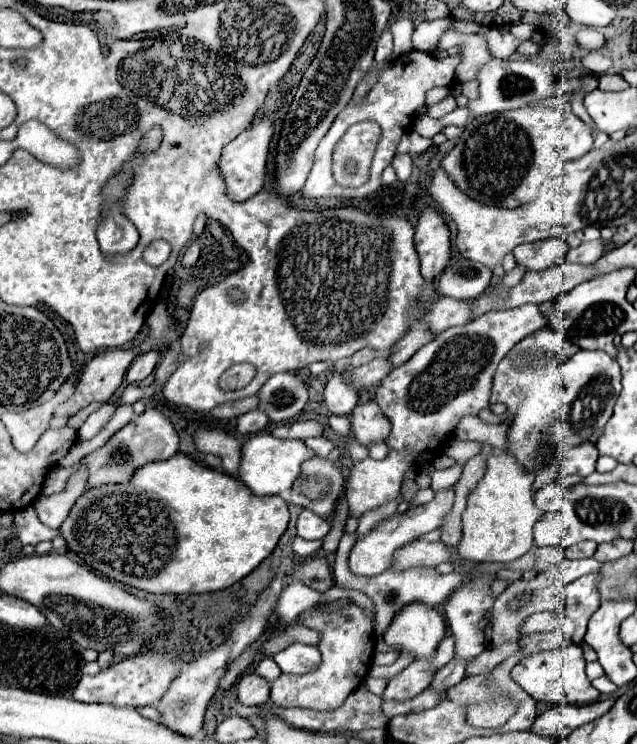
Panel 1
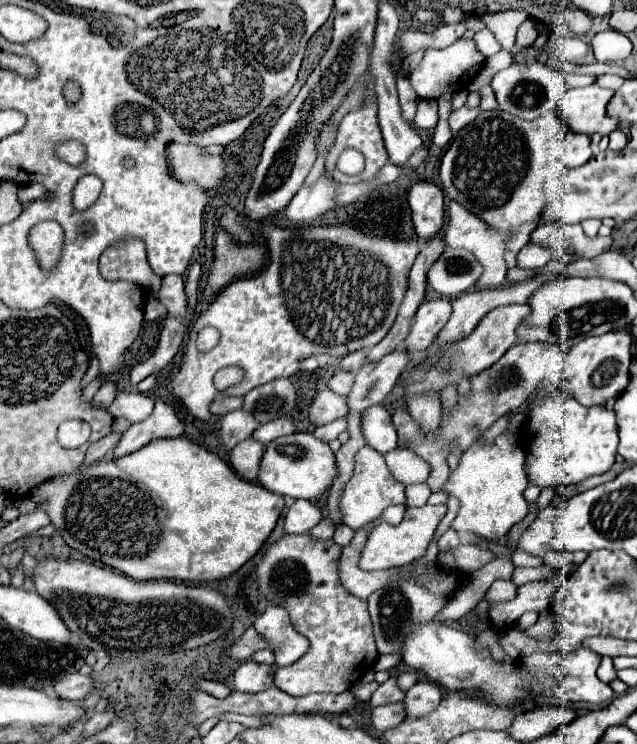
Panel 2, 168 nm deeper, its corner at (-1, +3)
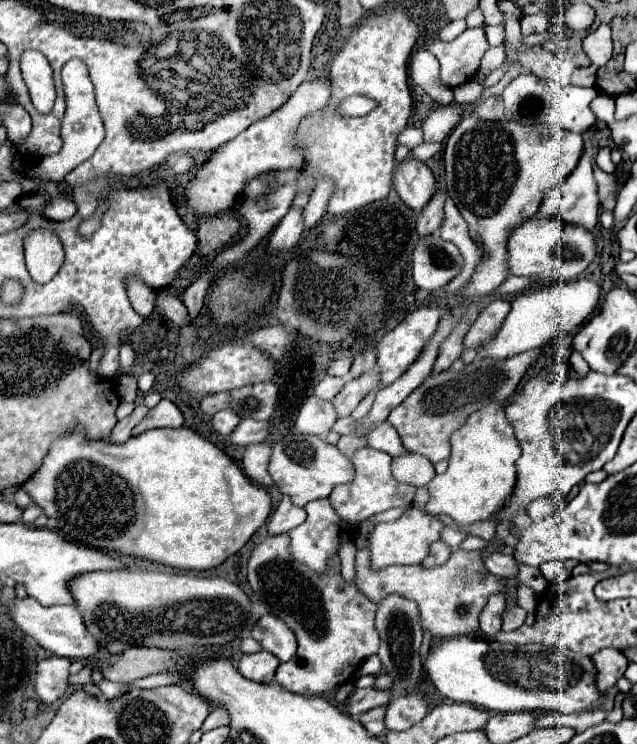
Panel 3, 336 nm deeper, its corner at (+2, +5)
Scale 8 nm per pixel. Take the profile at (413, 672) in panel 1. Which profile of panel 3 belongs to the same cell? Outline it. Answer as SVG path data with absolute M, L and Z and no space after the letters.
M356 689L350 699L346 701L346 709L352 717L358 717L360 713L368 711L368 709L374 709L374 707L380 707L380 705L386 705L390 701L390 691L382 691L382 689Z

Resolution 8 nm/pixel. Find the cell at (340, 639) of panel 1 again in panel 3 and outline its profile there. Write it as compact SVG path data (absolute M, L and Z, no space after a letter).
M270 535L266 537L250 555L248 559L248 583L256 597L266 601L266 609L284 619L286 625L296 633L298 637L298 653L288 663L280 663L276 671L276 683L284 689L296 693L296 695L324 695L328 691L334 691L340 683L348 681L357 671L358 667L370 655L378 651L378 631L374 627L374 613L376 605L366 599L354 585L346 583L340 573L340 557L330 557L330 569L326 575L318 575L316 571L310 571L310 567L298 563L290 555L290 537L288 535Z

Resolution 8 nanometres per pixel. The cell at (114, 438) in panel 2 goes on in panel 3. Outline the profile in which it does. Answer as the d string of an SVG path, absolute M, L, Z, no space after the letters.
M136 405L136 409L134 409L126 419L122 419L122 421L116 423L114 431L110 433L110 437L108 437L106 441L108 441L108 443L124 443L124 441L130 437L134 425L136 425L140 419L144 419L146 413L148 413L148 409L146 409L144 405Z

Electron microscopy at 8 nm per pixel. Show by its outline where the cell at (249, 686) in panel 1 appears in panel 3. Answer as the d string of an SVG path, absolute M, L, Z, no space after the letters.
M260 651L260 653L252 653L252 655L242 655L242 659L238 661L238 671L250 681L272 683L278 665L280 665L280 661L272 653Z

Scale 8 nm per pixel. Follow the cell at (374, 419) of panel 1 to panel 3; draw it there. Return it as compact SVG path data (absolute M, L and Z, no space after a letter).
M382 421L378 423L378 427L374 427L370 433L368 433L368 445L378 449L378 451L384 451L392 457L398 457L402 453L406 453L406 449L402 447L402 441L398 437L398 433L394 431L394 427L390 427L388 421Z

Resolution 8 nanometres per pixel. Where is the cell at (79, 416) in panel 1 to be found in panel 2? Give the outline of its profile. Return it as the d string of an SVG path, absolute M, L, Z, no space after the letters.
M107 379L91 403L95 403L97 407L109 407L113 403L115 395L117 395L117 383L113 379Z

